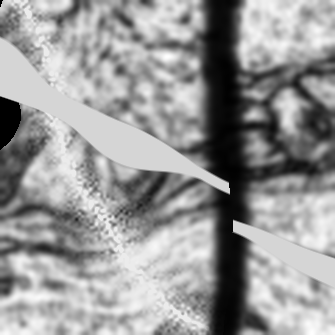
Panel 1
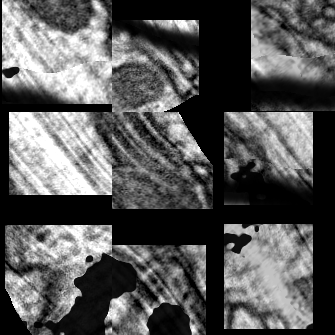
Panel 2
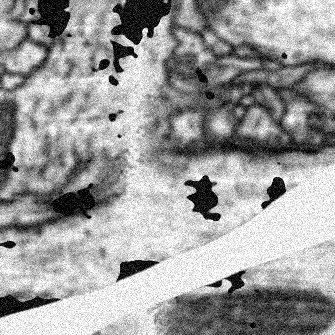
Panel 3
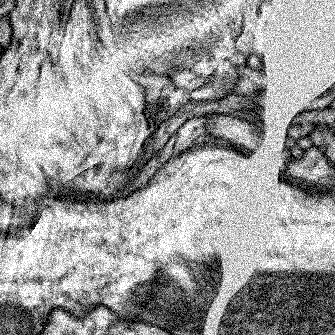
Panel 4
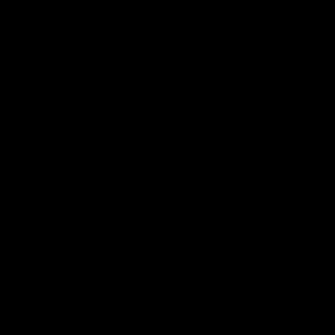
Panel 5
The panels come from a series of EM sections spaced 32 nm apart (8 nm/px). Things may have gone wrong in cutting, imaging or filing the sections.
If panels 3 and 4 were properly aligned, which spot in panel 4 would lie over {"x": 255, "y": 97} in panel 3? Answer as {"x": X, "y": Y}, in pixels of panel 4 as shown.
{"x": 314, "y": 139}

